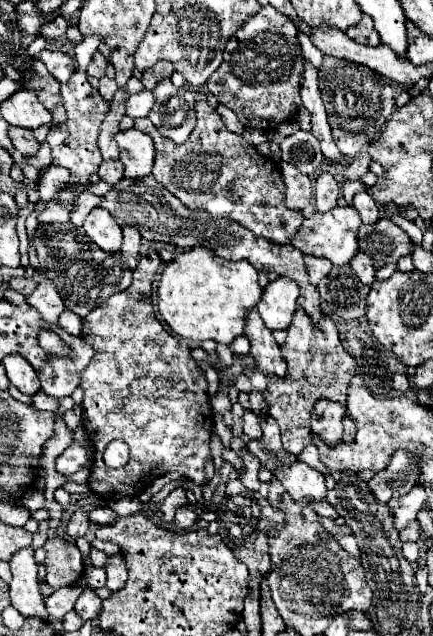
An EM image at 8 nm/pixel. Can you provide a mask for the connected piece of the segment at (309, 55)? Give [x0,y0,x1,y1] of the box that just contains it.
[298,32,323,69]

